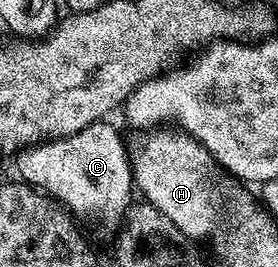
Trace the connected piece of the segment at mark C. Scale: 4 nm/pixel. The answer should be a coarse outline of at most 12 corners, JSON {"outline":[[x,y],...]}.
{"outline":[[109,121],[34,143],[20,182],[116,224],[134,202],[129,147]]}

